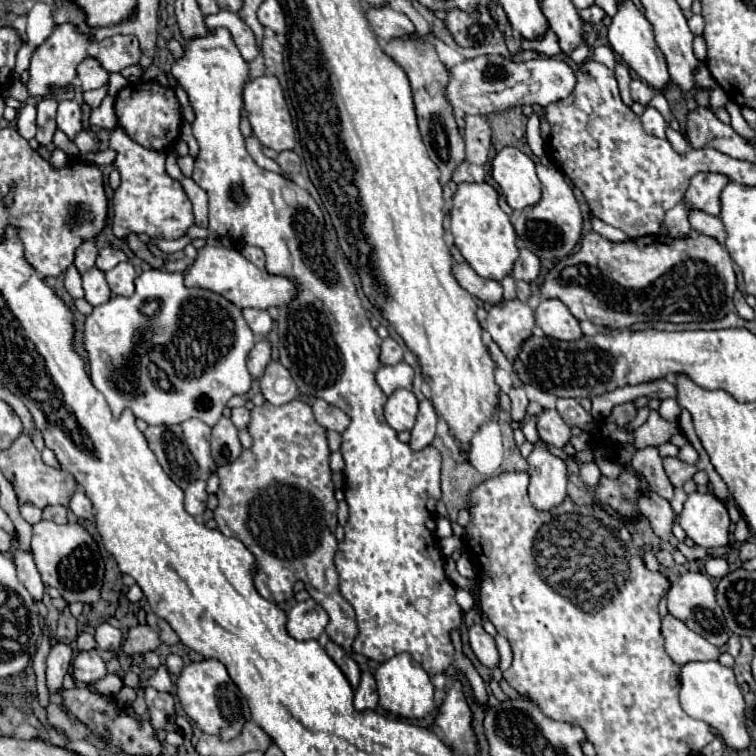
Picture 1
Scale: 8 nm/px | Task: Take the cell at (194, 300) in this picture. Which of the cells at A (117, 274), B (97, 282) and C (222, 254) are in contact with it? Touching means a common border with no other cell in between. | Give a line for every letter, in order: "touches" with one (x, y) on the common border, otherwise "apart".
A: touches (132, 292)
B: touches (103, 303)
C: touches (211, 291)

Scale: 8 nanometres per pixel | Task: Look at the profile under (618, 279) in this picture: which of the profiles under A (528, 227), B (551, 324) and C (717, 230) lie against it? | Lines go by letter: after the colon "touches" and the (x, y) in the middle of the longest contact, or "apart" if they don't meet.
A: touches (564, 257)
B: touches (564, 305)
C: touches (712, 237)

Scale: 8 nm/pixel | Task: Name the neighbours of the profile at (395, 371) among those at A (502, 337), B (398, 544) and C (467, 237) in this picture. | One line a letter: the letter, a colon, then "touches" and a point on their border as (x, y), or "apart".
A: apart
B: touches (378, 384)
C: apart

